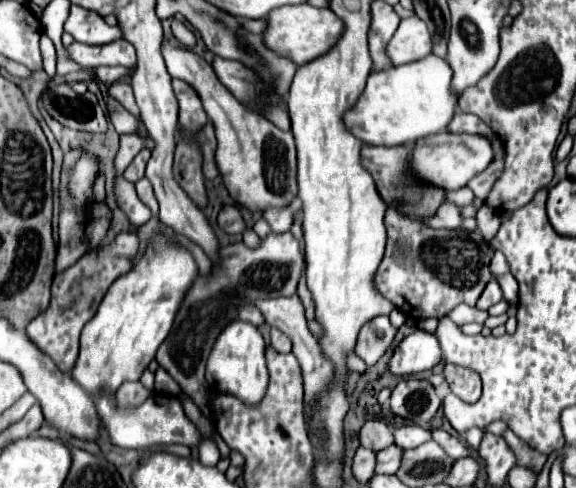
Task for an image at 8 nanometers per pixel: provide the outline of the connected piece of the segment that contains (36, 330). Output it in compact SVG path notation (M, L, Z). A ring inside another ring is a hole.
M120 234L112 244L104 246L100 252L92 250L84 254L74 266L54 276L50 306L28 324L26 334L28 338L32 338L32 342L36 342L36 346L40 346L40 350L44 350L44 354L52 358L52 362L56 362L56 366L60 366L60 370L70 372L74 368L78 358L78 340L84 324L96 314L112 282L118 276L132 270L136 252L138 252L136 234L128 234L128 236Z

